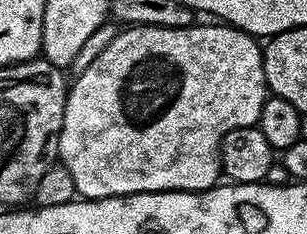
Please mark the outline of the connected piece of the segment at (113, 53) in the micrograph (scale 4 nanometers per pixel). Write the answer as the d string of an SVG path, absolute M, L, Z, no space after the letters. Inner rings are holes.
M194 24L187 28L159 28L158 26L131 26L122 29L115 36L115 40L111 40L111 44L107 44L107 48L103 48L103 52L99 52L96 60L82 72L72 79L71 85L68 87L65 96L65 115L63 116L63 124L61 125L61 139L57 141L59 151L60 165L67 168L67 172L71 172L72 178L75 180L75 188L78 195L82 199L92 200L95 198L123 198L127 194L150 194L151 192L159 192L160 190L209 190L211 187L218 185L219 179L222 177L221 168L221 141L223 136L227 136L227 132L231 132L235 128L243 128L244 126L255 126L259 120L259 112L263 108L267 97L267 87L265 85L265 69L263 68L263 50L259 45L258 39L251 34L244 34L242 30L236 30L234 26L228 24L213 24L217 26L200 26Z

